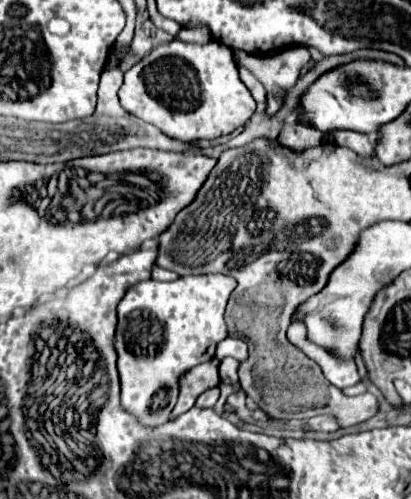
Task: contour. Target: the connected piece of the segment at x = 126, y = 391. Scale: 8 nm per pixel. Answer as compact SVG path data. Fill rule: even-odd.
M187 275L173 283L159 283L147 279L143 283L135 283L127 289L125 297L117 307L117 333L115 333L115 349L119 355L117 369L121 377L121 405L139 417L145 425L161 425L169 421L169 413L173 411L179 397L179 377L191 367L211 361L215 357L215 347L223 341L227 333L225 325L225 305L229 295L235 289L235 279L227 275Z

